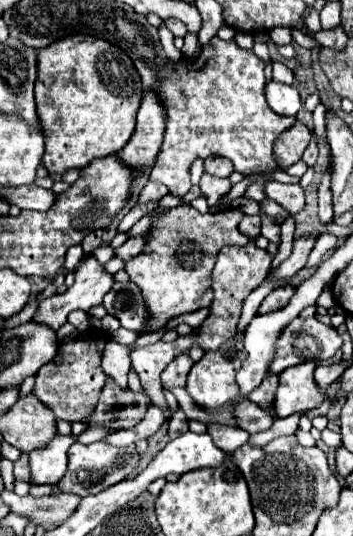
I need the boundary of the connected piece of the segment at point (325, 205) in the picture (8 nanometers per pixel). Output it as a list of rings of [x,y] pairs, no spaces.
[[[329,155],[329,167],[327,171],[323,173],[321,177],[321,183],[319,183],[319,191],[317,191],[317,199],[319,199],[319,217],[321,221],[327,225],[331,223],[333,219],[333,195],[329,193],[329,169],[333,169],[333,157]]]

